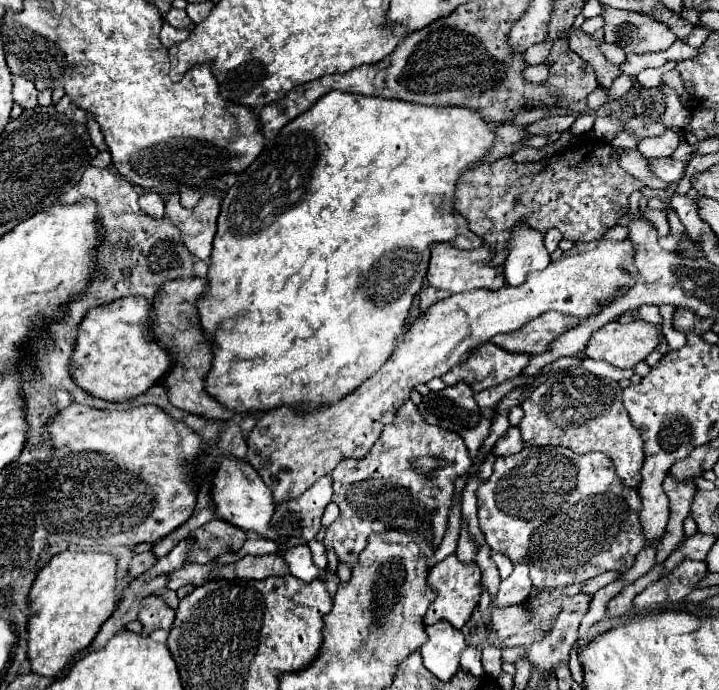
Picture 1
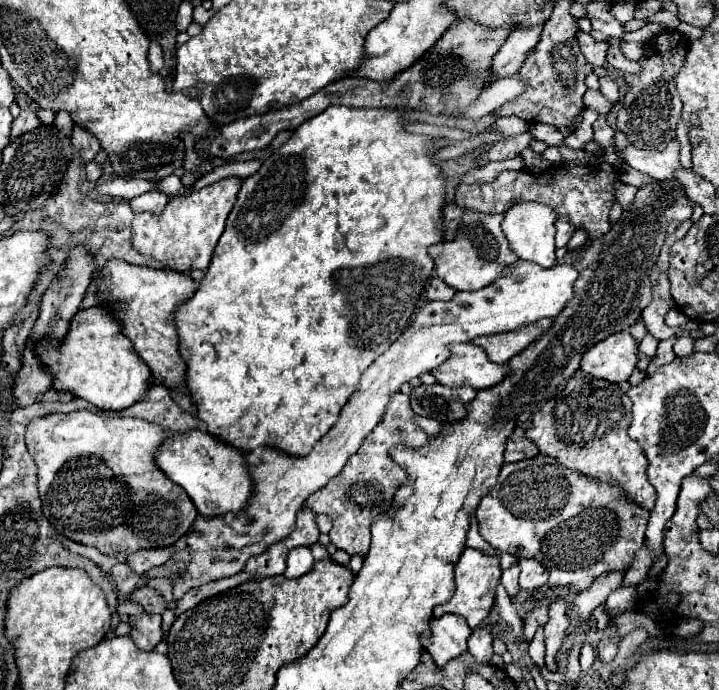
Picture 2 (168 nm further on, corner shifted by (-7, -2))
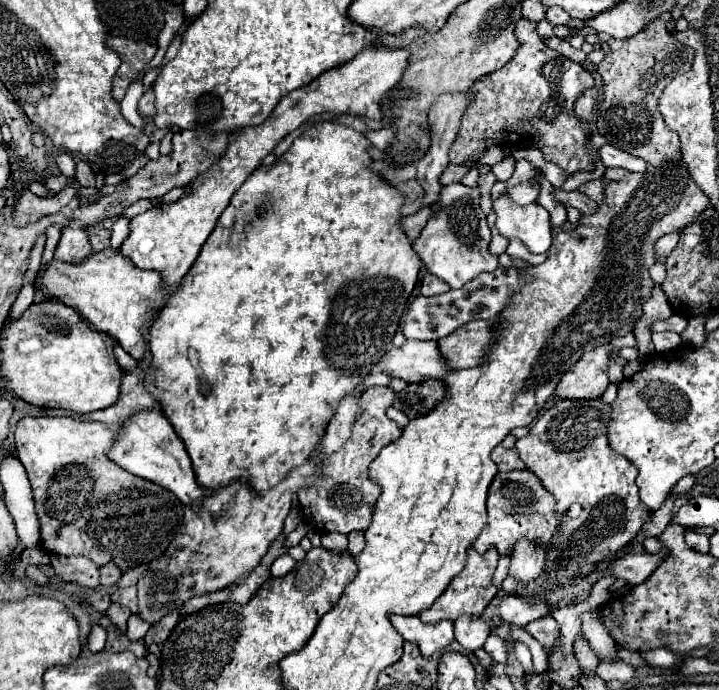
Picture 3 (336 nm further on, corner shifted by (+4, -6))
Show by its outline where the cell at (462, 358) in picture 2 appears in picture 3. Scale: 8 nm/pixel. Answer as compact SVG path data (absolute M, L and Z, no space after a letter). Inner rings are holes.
M407 340L401 348L393 348L379 362L381 370L391 372L395 378L403 378L409 384L419 384L423 378L443 380L451 368L441 356L437 342Z

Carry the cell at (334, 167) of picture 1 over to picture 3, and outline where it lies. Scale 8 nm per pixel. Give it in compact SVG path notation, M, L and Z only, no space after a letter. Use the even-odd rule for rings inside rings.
M311 122L309 128L293 140L291 148L283 156L279 156L271 166L257 168L233 194L229 206L219 216L215 230L203 244L193 268L183 278L177 292L169 296L167 304L149 328L149 350L153 340L153 358L149 374L145 376L147 388L161 402L165 416L183 438L193 460L197 480L205 488L217 490L239 478L249 482L259 494L265 494L265 490L279 484L293 466L299 466L315 450L329 418L337 408L337 402L345 394L353 392L389 350L389 344L399 328L401 314L407 306L407 298L417 282L421 258L413 250L413 242L401 226L401 206L405 204L405 196L371 168L371 146L373 144L365 138L365 134L353 130L351 126L339 122Z

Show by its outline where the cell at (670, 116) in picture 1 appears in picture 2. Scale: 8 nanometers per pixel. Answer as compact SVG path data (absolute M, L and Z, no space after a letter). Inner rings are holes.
M678 140L670 142L668 148L662 152L656 150L648 152L648 150L638 150L634 146L626 146L622 150L622 160L634 170L640 170L654 180L668 180L674 178L674 170L680 166L678 152L680 152Z

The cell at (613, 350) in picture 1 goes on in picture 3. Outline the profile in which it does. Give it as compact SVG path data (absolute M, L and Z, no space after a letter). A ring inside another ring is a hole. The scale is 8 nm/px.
M609 344L597 346L589 354L583 354L579 362L557 384L559 398L599 398L609 382L609 364L613 348Z

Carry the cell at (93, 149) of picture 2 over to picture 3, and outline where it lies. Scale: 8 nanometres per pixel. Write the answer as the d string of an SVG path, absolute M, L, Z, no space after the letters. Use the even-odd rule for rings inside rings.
M75 158L75 164L77 164L77 172L75 172L75 178L77 178L77 182L81 184L81 186L95 186L95 174L91 172L91 168L89 168L89 164L85 162L85 160L81 160L81 158Z

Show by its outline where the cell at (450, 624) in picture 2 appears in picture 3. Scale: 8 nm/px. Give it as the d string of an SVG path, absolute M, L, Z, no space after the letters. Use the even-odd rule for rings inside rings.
M393 614L391 624L407 642L413 642L419 646L423 658L433 656L435 652L443 650L455 640L451 620L439 620L437 624L423 624L417 616L395 616Z

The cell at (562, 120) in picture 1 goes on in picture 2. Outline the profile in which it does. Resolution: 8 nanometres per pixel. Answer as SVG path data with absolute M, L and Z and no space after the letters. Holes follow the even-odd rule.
M524 132L520 136L512 136L512 138L502 138L498 140L488 152L484 152L478 160L478 166L484 166L488 162L494 162L494 160L506 160L506 158L514 158L518 156L528 144L532 142L532 134L530 132Z

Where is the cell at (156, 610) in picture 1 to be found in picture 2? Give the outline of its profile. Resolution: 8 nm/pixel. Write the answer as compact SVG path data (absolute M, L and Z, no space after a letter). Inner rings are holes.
M126 600L118 606L120 620L130 624L130 638L134 638L136 646L140 650L154 650L156 644L162 640L162 628L160 628L160 614L148 614L142 610L142 606Z

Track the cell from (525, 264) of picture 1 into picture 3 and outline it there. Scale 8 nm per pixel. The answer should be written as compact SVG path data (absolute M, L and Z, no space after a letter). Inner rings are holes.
M501 196L493 202L493 210L497 214L495 228L503 238L521 240L533 254L545 254L549 250L551 224L549 212L543 206L517 206L509 198Z

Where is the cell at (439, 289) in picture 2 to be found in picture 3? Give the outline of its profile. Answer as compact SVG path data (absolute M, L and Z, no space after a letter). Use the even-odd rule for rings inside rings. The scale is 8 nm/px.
M427 274L421 282L421 294L423 296L439 296L439 294L445 294L447 290L449 290L449 286L445 286L445 282L435 278L433 274Z

